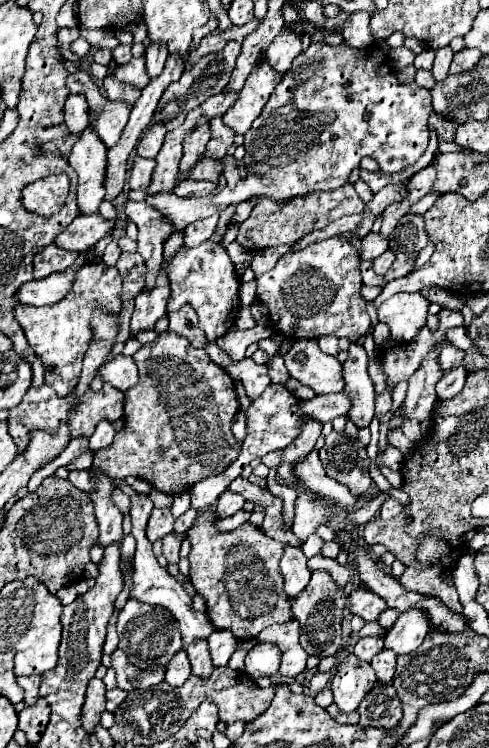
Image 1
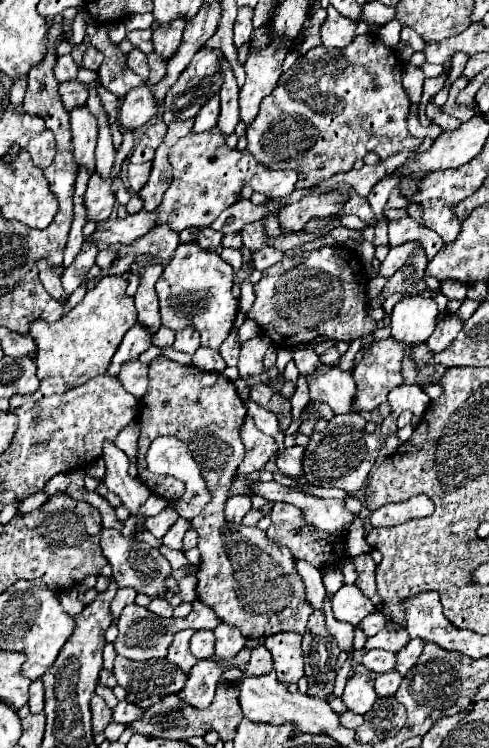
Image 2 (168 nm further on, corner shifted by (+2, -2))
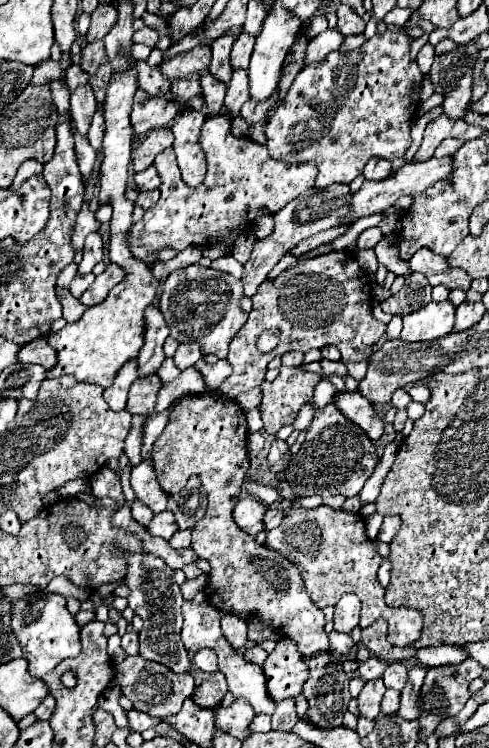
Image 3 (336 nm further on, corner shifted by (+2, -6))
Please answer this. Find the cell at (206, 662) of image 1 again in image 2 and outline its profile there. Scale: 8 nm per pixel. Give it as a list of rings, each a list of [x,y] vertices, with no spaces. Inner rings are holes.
[[[214,658],[198,660],[190,670],[188,682],[182,688],[180,698],[194,708],[200,708],[200,710],[208,708],[222,674],[224,674],[224,670],[222,670],[220,662],[216,662]]]

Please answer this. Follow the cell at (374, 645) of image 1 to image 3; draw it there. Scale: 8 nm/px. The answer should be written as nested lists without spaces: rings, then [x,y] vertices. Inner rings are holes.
[[[394,662],[386,668],[384,672],[384,684],[386,688],[394,688],[394,690],[402,690],[404,684],[406,684],[406,674],[408,674],[408,668],[400,662]]]

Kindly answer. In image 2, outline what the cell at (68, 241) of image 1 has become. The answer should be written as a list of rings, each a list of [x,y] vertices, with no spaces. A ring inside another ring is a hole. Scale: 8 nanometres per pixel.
[[[218,128],[180,138],[172,146],[168,158],[174,174],[172,174],[172,184],[166,190],[158,210],[154,212],[140,210],[138,214],[130,214],[124,220],[120,218],[104,220],[102,224],[98,224],[98,228],[90,236],[86,236],[86,240],[90,240],[92,244],[104,242],[106,246],[132,244],[134,240],[144,236],[152,226],[164,224],[164,222],[168,222],[170,228],[176,232],[188,226],[206,228],[220,216],[220,212],[224,212],[228,206],[232,206],[240,198],[240,188],[244,184],[250,184],[254,192],[262,192],[268,198],[280,198],[280,196],[288,196],[294,190],[294,184],[298,178],[294,170],[268,170],[266,166],[258,164],[248,150],[244,152],[230,150]]]

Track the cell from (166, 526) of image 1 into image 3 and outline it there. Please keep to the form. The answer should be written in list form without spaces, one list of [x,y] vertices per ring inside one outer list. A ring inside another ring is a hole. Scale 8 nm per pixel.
[[[160,512],[160,514],[156,514],[146,528],[148,528],[148,532],[152,536],[160,536],[164,540],[170,540],[170,536],[174,536],[174,532],[178,530],[172,512]]]

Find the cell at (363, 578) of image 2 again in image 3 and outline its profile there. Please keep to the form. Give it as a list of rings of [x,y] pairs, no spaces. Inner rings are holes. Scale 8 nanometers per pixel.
[[[318,506],[312,510],[290,508],[282,524],[268,532],[264,546],[280,552],[298,568],[306,592],[318,608],[334,606],[344,594],[352,592],[362,600],[360,628],[384,618],[388,606],[384,604],[384,590],[376,578],[382,556],[376,552],[374,542],[366,536],[364,516],[342,508],[332,510],[328,506]]]

